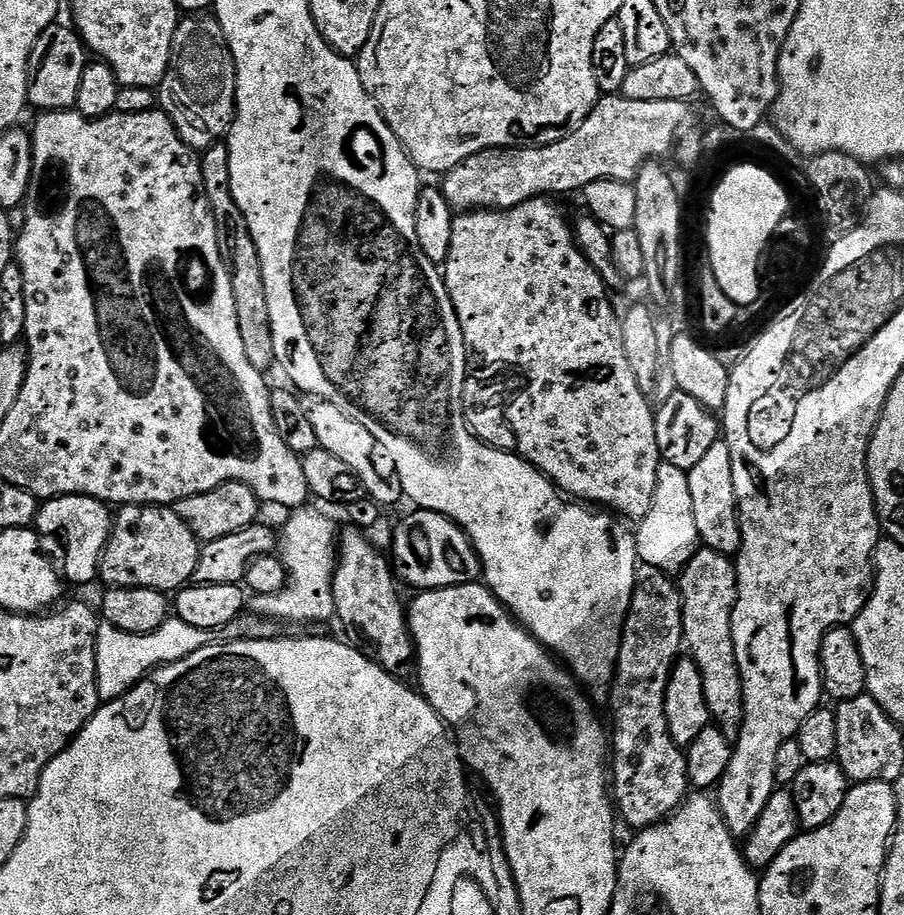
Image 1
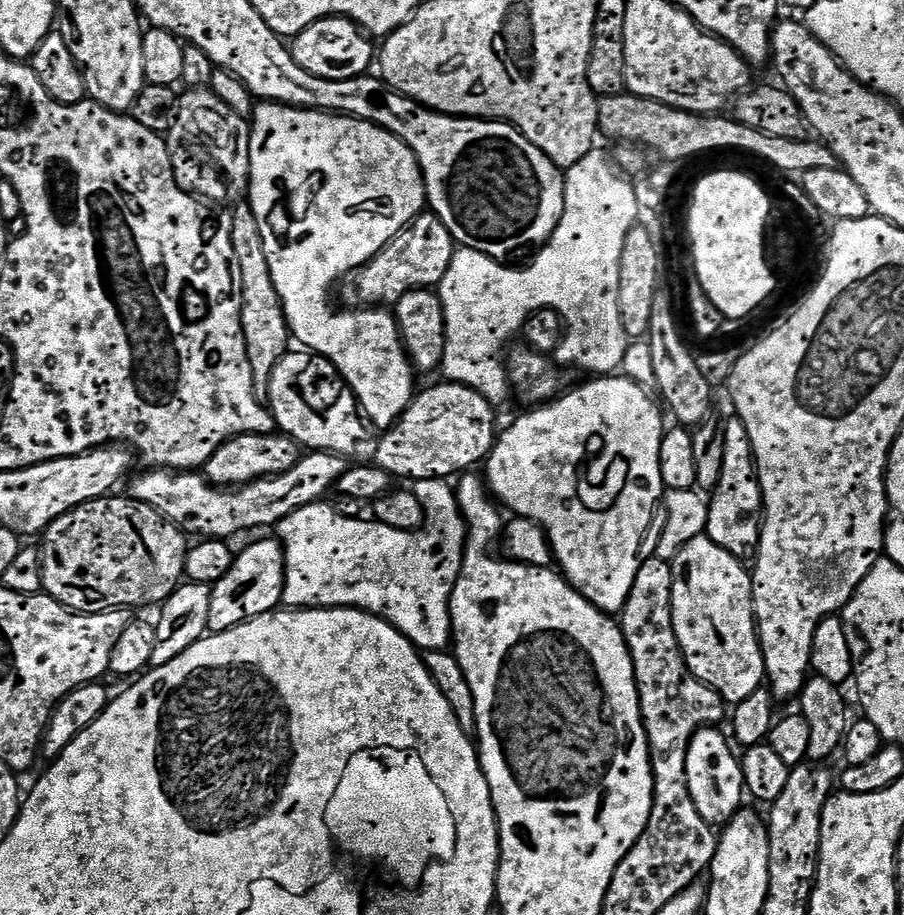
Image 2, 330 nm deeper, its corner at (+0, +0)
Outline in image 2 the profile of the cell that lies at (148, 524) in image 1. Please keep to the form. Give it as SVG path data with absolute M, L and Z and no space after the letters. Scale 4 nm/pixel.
M109 494L86 502L82 506L78 506L74 510L70 510L66 514L62 514L62 518L58 518L47 530L42 534L44 545L39 545L40 565L42 566L42 582L44 583L43 591L47 595L52 596L61 606L70 609L71 612L110 612L113 608L127 608L129 610L137 610L143 604L163 605L174 589L179 588L185 579L184 567L186 566L186 558L190 547L189 537L184 529L179 528L177 524L166 519L161 512L154 510L150 506L146 506L146 502L138 502L133 500L127 494Z

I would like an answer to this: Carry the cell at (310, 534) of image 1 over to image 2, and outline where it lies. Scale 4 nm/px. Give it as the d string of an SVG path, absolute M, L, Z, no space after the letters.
M437 478L434 480L415 481L414 491L418 502L424 507L424 524L415 532L398 530L394 526L381 524L375 518L354 518L344 516L339 507L328 505L328 502L317 502L310 506L302 506L294 510L285 520L278 525L278 539L284 546L284 599L283 603L292 610L305 608L358 608L362 612L370 612L374 616L393 624L400 633L416 645L417 649L424 652L438 652L447 649L452 644L452 615L450 614L450 602L452 591L458 582L458 574L462 570L464 561L464 547L468 545L468 526L460 509L460 503L456 501L455 487L447 479Z

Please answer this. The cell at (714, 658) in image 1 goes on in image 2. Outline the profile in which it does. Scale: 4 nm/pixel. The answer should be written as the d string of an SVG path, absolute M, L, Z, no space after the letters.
M707 534L686 542L671 561L672 565L672 621L674 634L680 643L688 669L709 684L729 705L741 704L754 690L765 683L764 655L760 649L760 634L756 631L756 611L752 601L752 578L749 569L736 557L718 546Z

